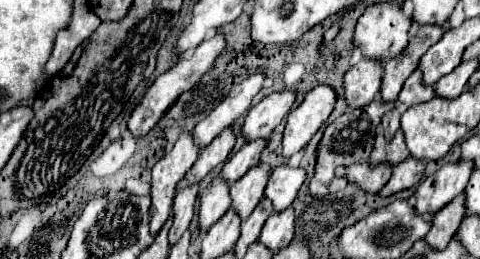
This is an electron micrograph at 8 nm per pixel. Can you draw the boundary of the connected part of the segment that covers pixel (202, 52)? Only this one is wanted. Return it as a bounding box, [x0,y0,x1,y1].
[127,35,225,137]

